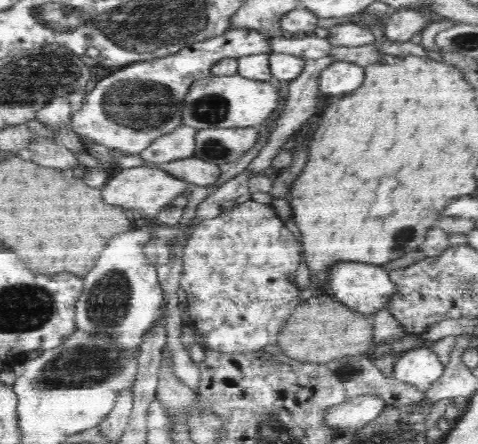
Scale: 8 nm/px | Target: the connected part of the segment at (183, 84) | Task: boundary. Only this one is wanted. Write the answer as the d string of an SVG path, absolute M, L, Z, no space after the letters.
M228 28L224 34L196 42L180 52L152 60L136 62L120 68L110 76L96 80L94 89L86 94L82 108L73 111L70 129L81 139L119 150L123 155L140 154L148 146L183 125L180 114L190 86L211 75L210 70L222 58L242 58L269 52L269 36L258 30Z

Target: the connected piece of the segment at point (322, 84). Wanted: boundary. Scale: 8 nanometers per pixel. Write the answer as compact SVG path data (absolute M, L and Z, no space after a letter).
M334 61L320 72L319 89L322 94L337 98L359 89L365 78L365 70L357 64Z

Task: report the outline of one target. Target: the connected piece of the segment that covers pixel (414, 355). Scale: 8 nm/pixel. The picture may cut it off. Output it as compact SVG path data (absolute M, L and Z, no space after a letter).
M430 345L403 353L394 366L393 377L425 392L445 371Z

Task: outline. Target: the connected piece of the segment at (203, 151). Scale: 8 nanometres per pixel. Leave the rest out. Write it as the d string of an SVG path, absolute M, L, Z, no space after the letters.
M258 126L240 129L213 127L200 130L196 134L193 156L219 167L242 158L250 148L254 148L258 136Z

